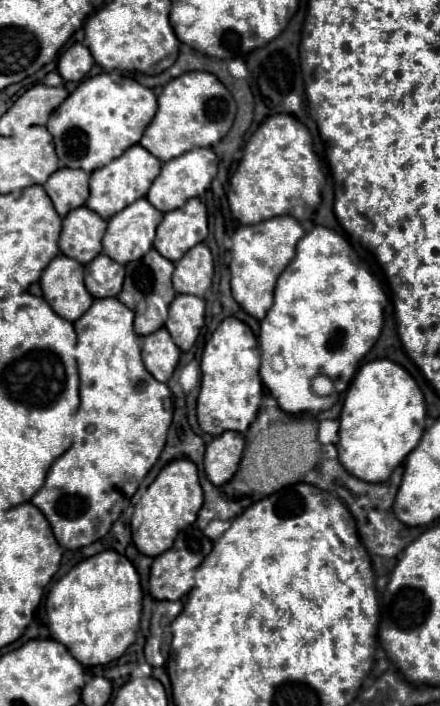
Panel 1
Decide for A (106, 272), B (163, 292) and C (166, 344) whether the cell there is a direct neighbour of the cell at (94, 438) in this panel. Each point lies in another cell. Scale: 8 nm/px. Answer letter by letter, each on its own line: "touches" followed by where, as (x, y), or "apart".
A: touches (105, 297)
B: touches (134, 315)
C: touches (145, 367)

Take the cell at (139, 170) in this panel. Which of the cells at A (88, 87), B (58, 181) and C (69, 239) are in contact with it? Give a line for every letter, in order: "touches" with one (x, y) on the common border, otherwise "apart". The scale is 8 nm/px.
A: touches (114, 158)
B: touches (88, 189)
C: touches (95, 213)

